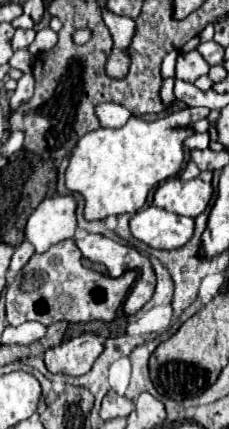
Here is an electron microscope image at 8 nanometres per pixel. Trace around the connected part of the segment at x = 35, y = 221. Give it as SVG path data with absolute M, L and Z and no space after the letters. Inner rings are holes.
M72 194L44 198L26 224L26 240L42 254L50 246L74 238L76 198Z

